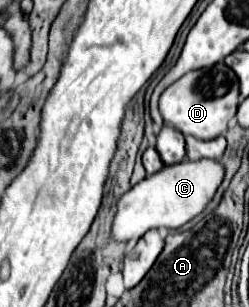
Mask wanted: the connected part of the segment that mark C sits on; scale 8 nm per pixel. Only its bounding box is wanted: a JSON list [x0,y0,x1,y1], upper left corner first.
[111,159,223,243]

